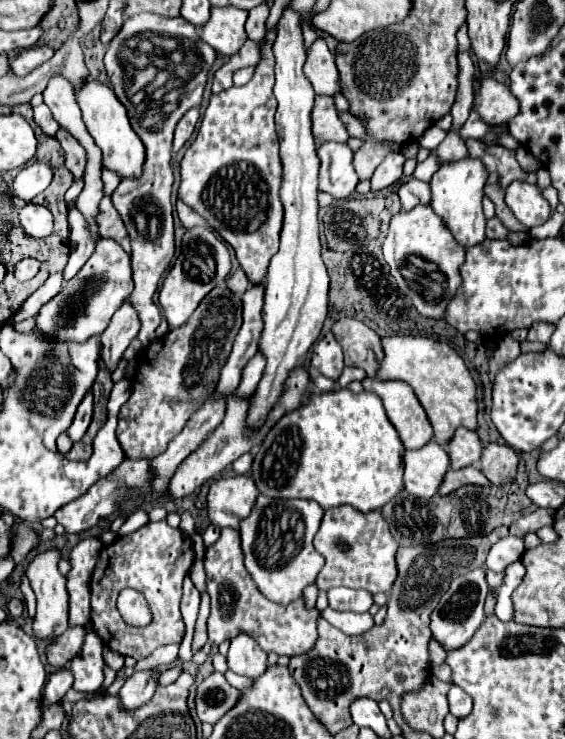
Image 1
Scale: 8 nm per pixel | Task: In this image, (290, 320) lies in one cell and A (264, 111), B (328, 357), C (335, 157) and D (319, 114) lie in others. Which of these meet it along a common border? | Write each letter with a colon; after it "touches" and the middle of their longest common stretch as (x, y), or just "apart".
A: touches (279, 152)
B: touches (311, 347)
C: touches (318, 168)
D: touches (311, 121)

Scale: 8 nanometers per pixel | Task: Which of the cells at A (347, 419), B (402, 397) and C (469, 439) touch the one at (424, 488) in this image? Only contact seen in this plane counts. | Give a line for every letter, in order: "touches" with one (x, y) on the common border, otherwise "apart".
A: touches (403, 469)
B: touches (419, 447)
C: touches (449, 458)

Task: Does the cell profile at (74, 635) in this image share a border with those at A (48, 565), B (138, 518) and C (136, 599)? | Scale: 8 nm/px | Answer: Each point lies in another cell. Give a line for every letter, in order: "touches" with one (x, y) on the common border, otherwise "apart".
A: touches (61, 633)
B: apart
C: apart

